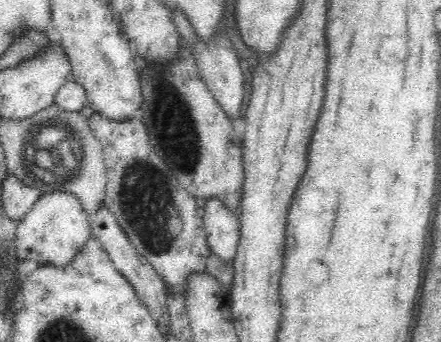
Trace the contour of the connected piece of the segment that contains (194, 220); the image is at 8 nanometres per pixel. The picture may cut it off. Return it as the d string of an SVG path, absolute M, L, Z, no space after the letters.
M96 112L86 118L103 148L108 177L104 205L122 227L124 236L162 277L168 292L184 299L188 281L195 274L206 273L211 255L206 245L204 221L196 197L180 184L165 160L154 152L146 125L140 118L116 122Z

